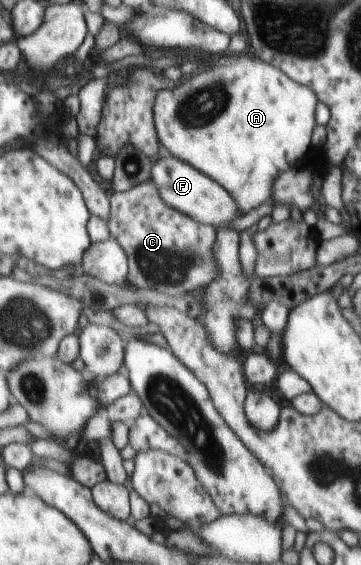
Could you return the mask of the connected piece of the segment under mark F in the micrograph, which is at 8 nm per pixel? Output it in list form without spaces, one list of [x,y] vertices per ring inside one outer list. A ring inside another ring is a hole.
[[[166,152],[153,164],[151,177],[154,184],[157,184],[160,198],[165,200],[166,204],[190,215],[202,224],[216,227],[220,222],[238,220],[243,216],[243,214],[238,214],[238,204],[236,204],[234,196],[230,196],[216,180],[198,172],[194,166],[190,166],[187,162],[172,158]]]

